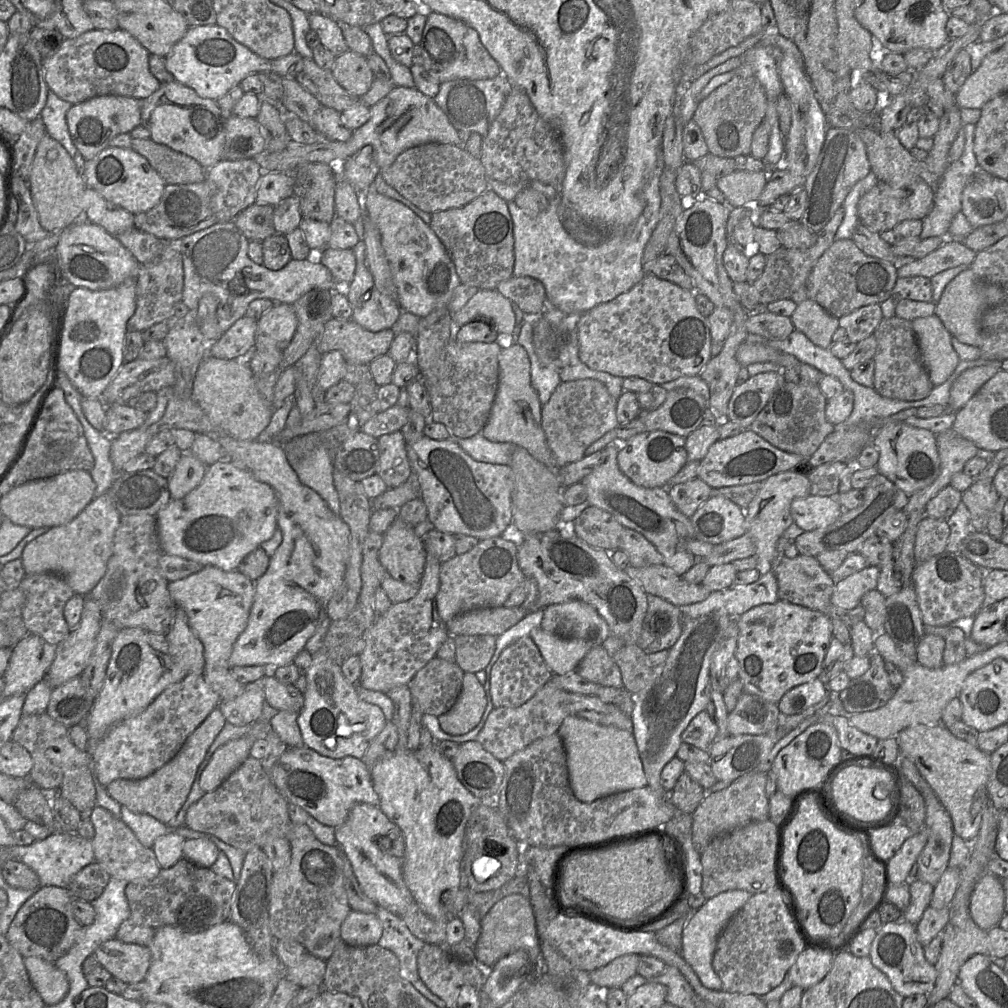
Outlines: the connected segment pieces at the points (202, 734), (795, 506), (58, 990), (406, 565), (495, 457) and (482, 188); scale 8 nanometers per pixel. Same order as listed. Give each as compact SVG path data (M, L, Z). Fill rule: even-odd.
M216 708L187 738L179 752L168 763L150 776L139 779L116 779L106 786L109 796L129 810L152 816L163 824L169 825L183 807L210 746L226 724L222 712Z
M809 494L791 504L794 523L804 532L832 525L843 509L836 497Z
M31 956L24 958L24 965L32 986L45 1005L56 1005L66 997L69 991L67 976L54 963Z
M396 518L384 533L379 560L386 575L393 579L402 583L419 582L426 563L424 540L415 533L414 526Z
M481 433L456 440L460 447L473 459L491 464L509 465L516 447L510 443L489 441Z
M427 143L408 148L390 166L380 169L379 175L403 197L430 214L460 208L489 189L480 159L470 155L463 146L452 144Z

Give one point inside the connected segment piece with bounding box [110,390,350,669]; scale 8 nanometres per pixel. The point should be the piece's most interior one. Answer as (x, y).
(291, 598)

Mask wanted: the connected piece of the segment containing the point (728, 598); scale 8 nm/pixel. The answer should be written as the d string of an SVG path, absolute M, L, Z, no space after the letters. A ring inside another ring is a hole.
M770 571L765 574L761 574L760 578L753 583L743 585L733 584L728 588L710 592L709 595L700 602L687 604L680 608L683 615L688 619L694 620L713 611L725 612L730 616L741 616L754 606L775 603L778 600L777 580L774 573Z

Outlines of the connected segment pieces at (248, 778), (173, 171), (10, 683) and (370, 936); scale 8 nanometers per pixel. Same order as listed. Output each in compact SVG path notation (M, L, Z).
M251 755L216 790L204 793L187 808L185 825L245 853L253 847L261 847L274 871L284 869L290 862L288 840L293 822L288 802L274 786L261 761Z
M132 138L132 148L147 159L166 184L198 183L207 178L208 169L195 159L150 138Z
M28 632L13 647L8 667L3 675L4 698L27 694L36 684L45 679L55 658L56 646L40 636Z
M351 910L341 926L341 939L349 946L378 944L383 926L376 914Z

